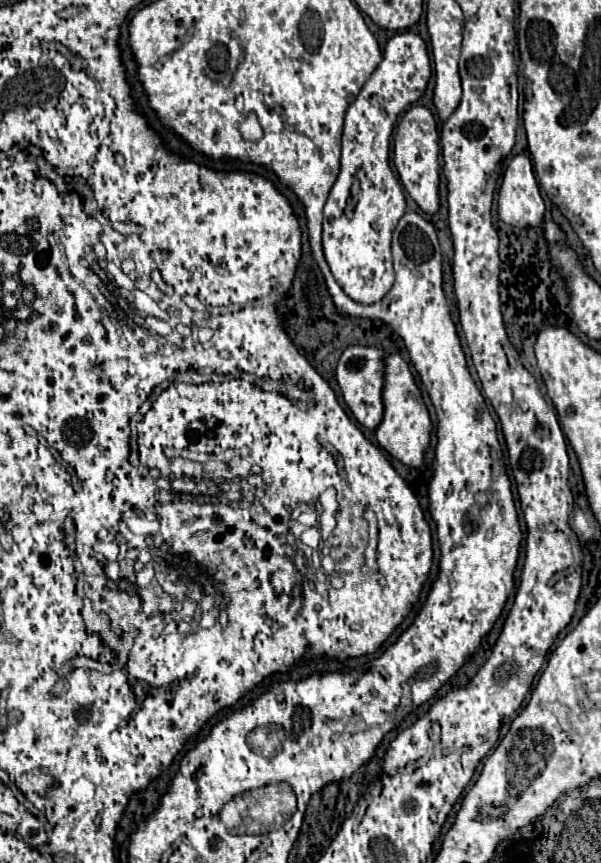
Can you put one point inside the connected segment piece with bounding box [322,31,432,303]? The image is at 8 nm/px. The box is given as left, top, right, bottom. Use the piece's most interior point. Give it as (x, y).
(366, 201)

